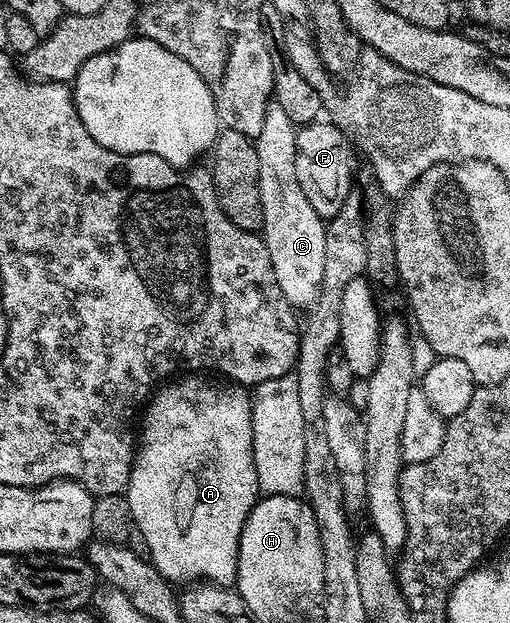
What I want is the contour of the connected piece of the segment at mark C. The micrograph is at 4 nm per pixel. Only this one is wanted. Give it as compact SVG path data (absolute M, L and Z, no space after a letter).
M271 101L265 112L265 124L253 141L260 173L261 208L264 209L261 237L269 252L277 284L281 284L283 298L296 311L302 312L318 300L324 275L326 225L325 220L313 212L309 196L301 192L301 184L297 184L296 129L281 104Z

